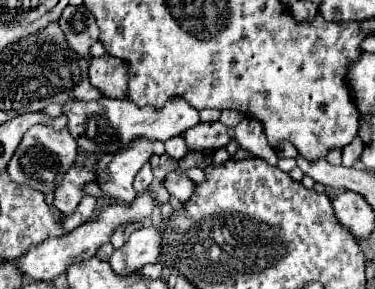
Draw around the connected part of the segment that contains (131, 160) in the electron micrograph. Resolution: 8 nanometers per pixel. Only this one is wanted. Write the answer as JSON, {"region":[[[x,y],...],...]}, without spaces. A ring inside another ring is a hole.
{"region":[[[137,137],[113,155],[103,155],[97,161],[97,177],[99,187],[107,197],[121,199],[131,203],[133,197],[137,197],[133,189],[133,177],[135,173],[153,157],[163,155],[165,147],[161,141],[149,141],[145,137]]]}

